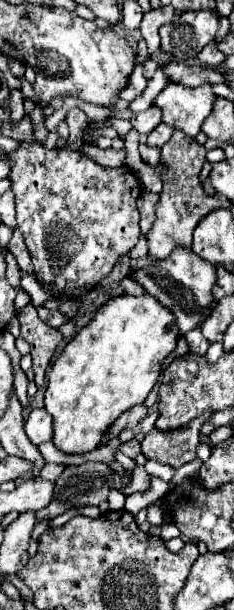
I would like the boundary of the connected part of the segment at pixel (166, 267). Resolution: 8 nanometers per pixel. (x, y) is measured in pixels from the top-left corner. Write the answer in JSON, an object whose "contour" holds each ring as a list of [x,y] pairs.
{"contour":[[[176,248],[166,260],[150,260],[150,256],[140,258],[134,280],[176,316],[182,334],[194,330],[206,316],[206,310],[210,310],[214,304],[212,288],[216,284],[216,268],[210,268],[210,264],[206,264],[186,248]]]}

